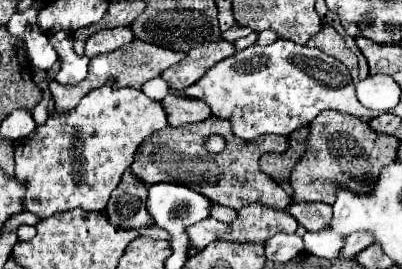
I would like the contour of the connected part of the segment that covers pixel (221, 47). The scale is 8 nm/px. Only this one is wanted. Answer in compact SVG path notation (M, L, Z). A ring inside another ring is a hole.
M224 39L216 41L216 43L208 43L208 45L202 45L202 47L196 47L194 51L190 51L184 57L184 61L176 63L176 67L170 67L160 77L168 83L168 87L172 91L182 91L182 89L190 87L192 83L196 83L210 67L214 67L218 61L230 57L232 53L236 53L234 45Z

